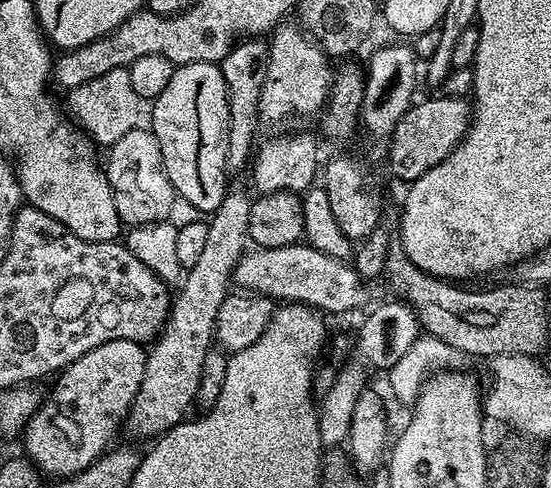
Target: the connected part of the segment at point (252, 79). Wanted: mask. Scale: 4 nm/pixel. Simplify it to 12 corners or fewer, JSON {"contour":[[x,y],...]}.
{"contour":[[242,39],[219,62],[226,170],[250,164],[269,42]]}

